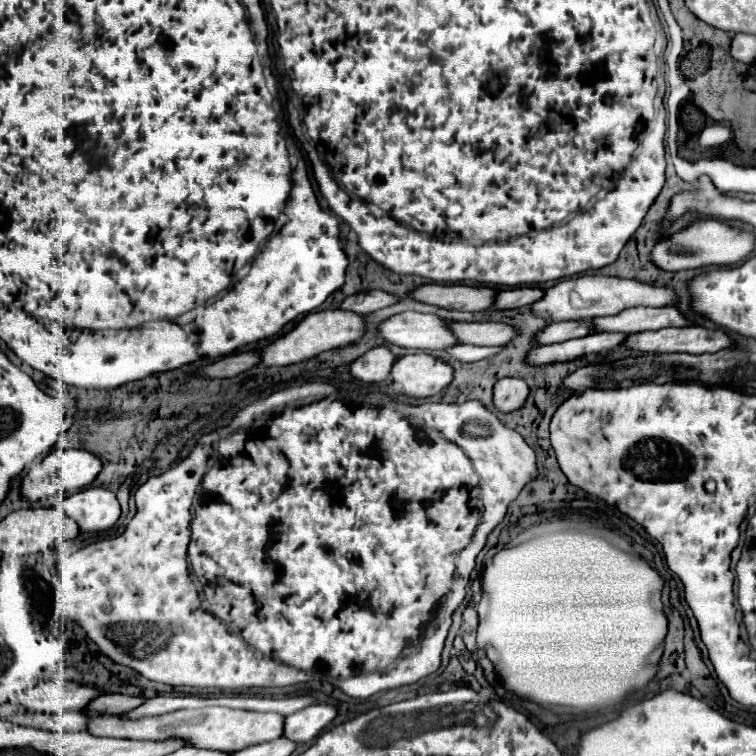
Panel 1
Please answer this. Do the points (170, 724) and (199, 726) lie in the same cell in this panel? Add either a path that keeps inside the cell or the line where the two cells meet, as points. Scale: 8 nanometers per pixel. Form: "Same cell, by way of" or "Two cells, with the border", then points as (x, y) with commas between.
Same cell, by way of (185, 729)

